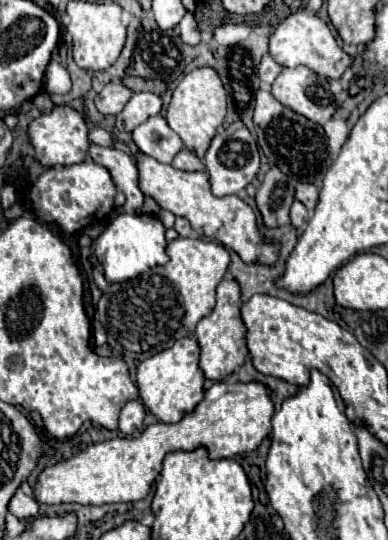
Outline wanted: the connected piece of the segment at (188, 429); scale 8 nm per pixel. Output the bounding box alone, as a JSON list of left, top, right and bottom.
[35,381,275,505]

